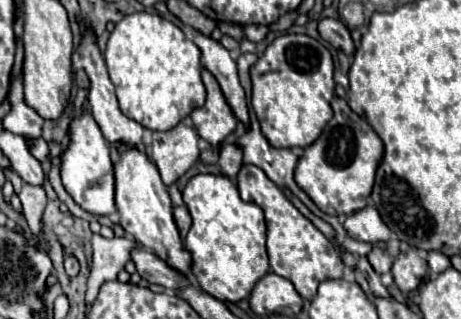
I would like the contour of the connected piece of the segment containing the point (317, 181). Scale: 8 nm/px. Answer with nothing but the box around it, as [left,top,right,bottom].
[295,97,383,215]

